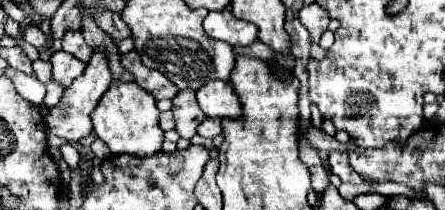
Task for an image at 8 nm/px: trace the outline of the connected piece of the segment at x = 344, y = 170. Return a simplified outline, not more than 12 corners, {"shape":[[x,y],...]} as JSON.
{"shape":[[328,153],[332,173],[344,183],[362,183],[348,165],[347,153]]}

